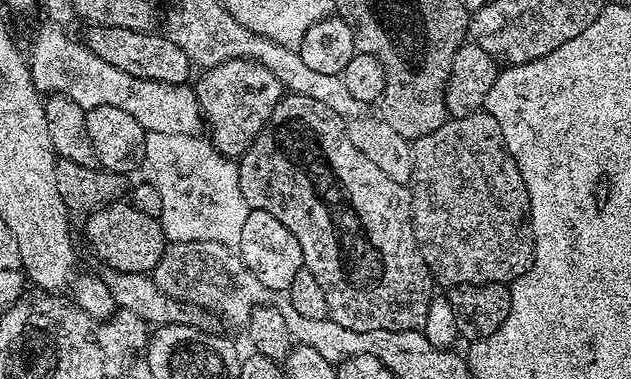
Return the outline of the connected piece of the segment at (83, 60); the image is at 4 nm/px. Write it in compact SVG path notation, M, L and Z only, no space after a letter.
M46 27L50 28L44 29L35 38L34 45L30 48L30 58L28 54L30 80L38 93L66 96L72 102L76 102L76 106L87 110L96 106L116 106L116 110L124 110L124 114L132 114L132 118L140 122L140 126L146 133L176 134L179 132L185 136L196 136L203 131L204 117L198 108L198 99L193 87L186 84L165 84L155 80L132 78L132 74L124 74L124 70L116 70L112 62L104 62L104 58L96 58L96 54L92 54L92 50L85 43L77 44L76 41L69 40L64 33L54 29L57 27Z

